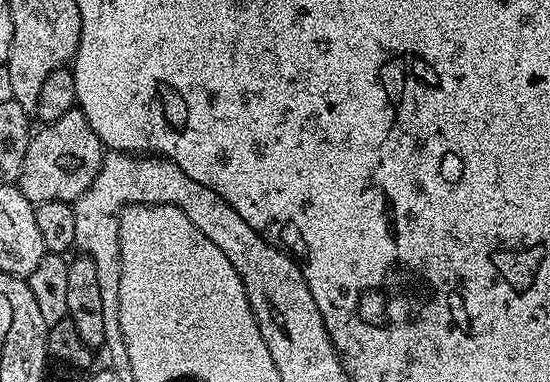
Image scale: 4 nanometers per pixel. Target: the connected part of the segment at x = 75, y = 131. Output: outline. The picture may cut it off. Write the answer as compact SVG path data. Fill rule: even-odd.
M77 108L65 112L61 120L42 127L43 131L32 133L29 152L25 152L25 164L17 179L20 192L32 204L61 200L74 203L91 187L103 167L105 147L93 132L89 120Z

